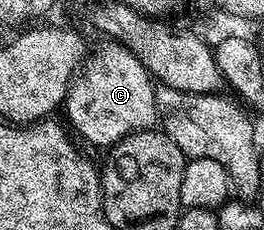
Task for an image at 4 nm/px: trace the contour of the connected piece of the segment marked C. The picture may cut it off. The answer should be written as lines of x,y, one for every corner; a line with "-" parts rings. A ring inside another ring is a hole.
113,40
105,44
107,46
100,47
95,54
93,51
92,57
81,67
80,73
70,83
64,103
65,121
72,130
74,125
73,133
101,148
109,148
138,130
151,129
160,118
154,99
156,82
144,64
140,64
127,46
120,46

